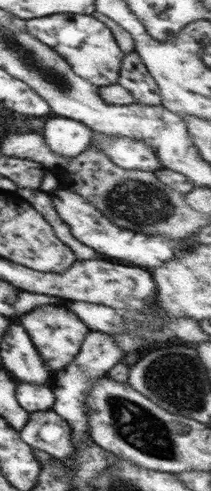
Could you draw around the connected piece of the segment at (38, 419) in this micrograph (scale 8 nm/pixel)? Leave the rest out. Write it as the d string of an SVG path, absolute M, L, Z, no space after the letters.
M52 410L29 413L28 422L19 433L28 446L46 453L48 457L62 460L73 454L71 428Z

